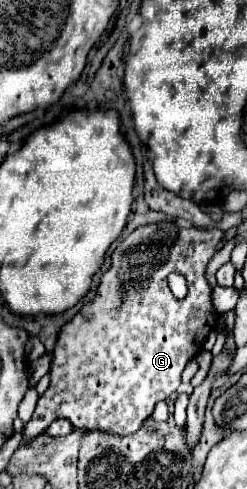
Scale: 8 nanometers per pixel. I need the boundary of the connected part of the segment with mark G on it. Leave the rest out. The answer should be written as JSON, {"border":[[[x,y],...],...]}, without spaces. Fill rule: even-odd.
{"border":[[[162,221],[156,225],[144,225],[138,227],[136,231],[132,231],[112,253],[112,265],[110,269],[102,275],[98,291],[94,295],[94,299],[88,303],[88,307],[82,307],[72,321],[68,321],[66,325],[62,325],[60,333],[58,333],[58,341],[56,341],[56,355],[52,351],[52,365],[50,365],[50,385],[46,389],[46,393],[38,399],[36,411],[32,415],[32,419],[26,423],[24,431],[22,431],[22,445],[26,445],[28,441],[32,441],[34,437],[42,435],[46,431],[46,427],[56,421],[56,419],[68,419],[76,429],[84,429],[84,431],[104,431],[104,433],[112,433],[112,435],[132,435],[134,431],[138,431],[142,427],[142,423],[150,417],[154,405],[158,401],[168,399],[172,393],[176,393],[176,389],[180,387],[180,373],[186,367],[186,363],[190,359],[194,359],[202,349],[204,349],[204,341],[206,337],[214,331],[214,327],[218,325],[218,315],[212,307],[212,289],[204,277],[206,265],[212,259],[212,255],[216,253],[216,245],[222,239],[222,231],[220,229],[178,229],[178,225],[174,221]],[[168,273],[182,273],[188,281],[188,295],[184,299],[176,299],[168,287]]]}

